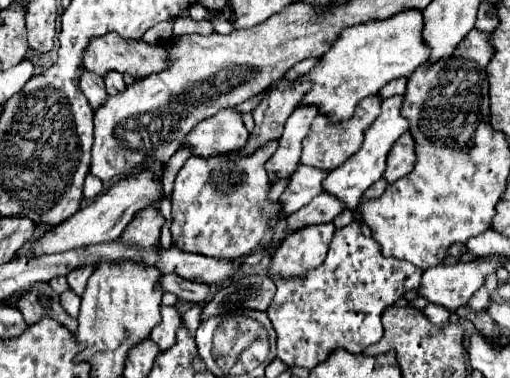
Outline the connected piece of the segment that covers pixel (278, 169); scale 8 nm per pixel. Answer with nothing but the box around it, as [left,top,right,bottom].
[267,105,319,181]

